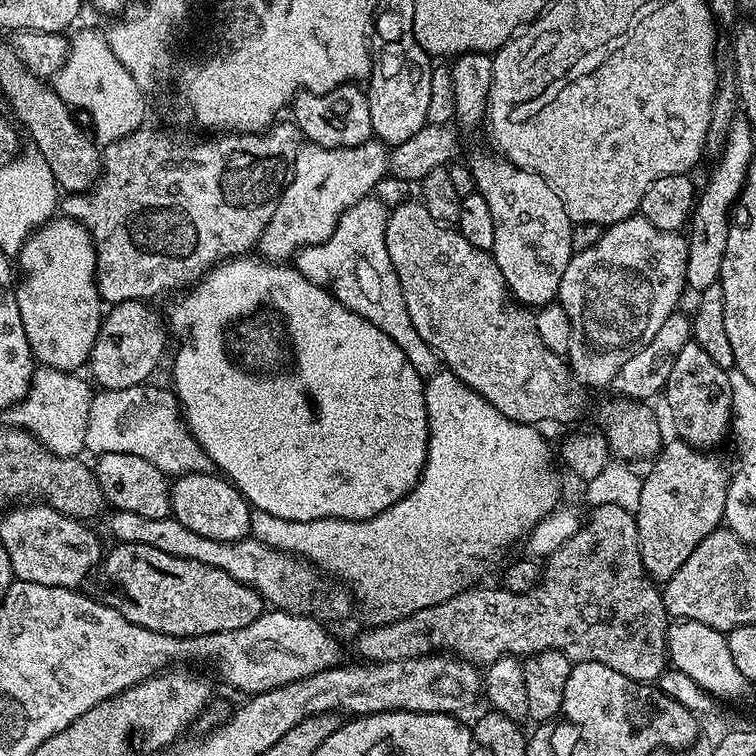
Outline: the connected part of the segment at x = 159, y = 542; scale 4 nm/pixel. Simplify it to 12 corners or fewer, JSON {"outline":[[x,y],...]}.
{"outline":[[112,510],[113,541],[226,570],[273,609],[321,622],[354,608],[309,561],[218,542],[171,516]]}

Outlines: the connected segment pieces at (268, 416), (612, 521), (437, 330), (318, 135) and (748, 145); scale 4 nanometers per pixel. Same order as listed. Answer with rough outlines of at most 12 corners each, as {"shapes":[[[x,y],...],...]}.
{"shapes":[[[294,266],[172,304],[174,395],[257,512],[369,520],[425,377]],[[597,504],[529,592],[461,590],[365,627],[368,662],[553,648],[669,667],[633,513]],[[389,211],[406,310],[447,371],[516,422],[585,389],[491,252]],[[351,82],[292,97],[307,143],[357,148],[373,139],[368,93]],[[733,119],[692,211],[686,284],[719,281],[730,213],[754,163],[747,119]]]}

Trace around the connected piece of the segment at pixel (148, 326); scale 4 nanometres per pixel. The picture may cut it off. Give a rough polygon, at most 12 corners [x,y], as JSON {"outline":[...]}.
{"outline":[[143,300],[111,305],[87,371],[101,389],[149,383],[166,324]]}

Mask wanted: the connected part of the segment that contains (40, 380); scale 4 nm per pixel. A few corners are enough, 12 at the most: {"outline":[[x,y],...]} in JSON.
{"outline":[[37,367],[7,409],[54,454],[85,451],[93,385]]}

